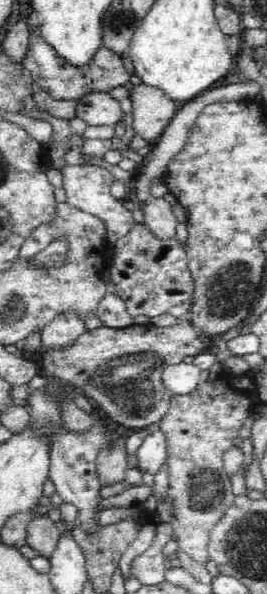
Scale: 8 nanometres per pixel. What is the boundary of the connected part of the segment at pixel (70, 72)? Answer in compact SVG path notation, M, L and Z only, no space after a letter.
M31 26L29 36L29 48L21 62L32 76L37 89L46 90L55 100L78 100L90 92L106 92L116 94L122 87L130 84L129 72L123 65L120 54L101 45L91 60L85 66L73 65L67 59L57 54L57 51L42 37L39 26Z

